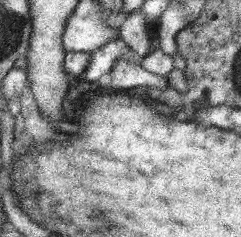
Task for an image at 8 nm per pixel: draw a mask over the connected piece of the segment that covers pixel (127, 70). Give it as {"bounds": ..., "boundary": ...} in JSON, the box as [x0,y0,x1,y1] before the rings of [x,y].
{"bounds":[110,58,169,91],"boundary":[[[119,58],[117,64],[113,64],[110,75],[111,87],[117,91],[134,87],[159,88],[160,90],[169,88],[167,79],[145,70],[141,64],[135,64],[129,58]]]}

